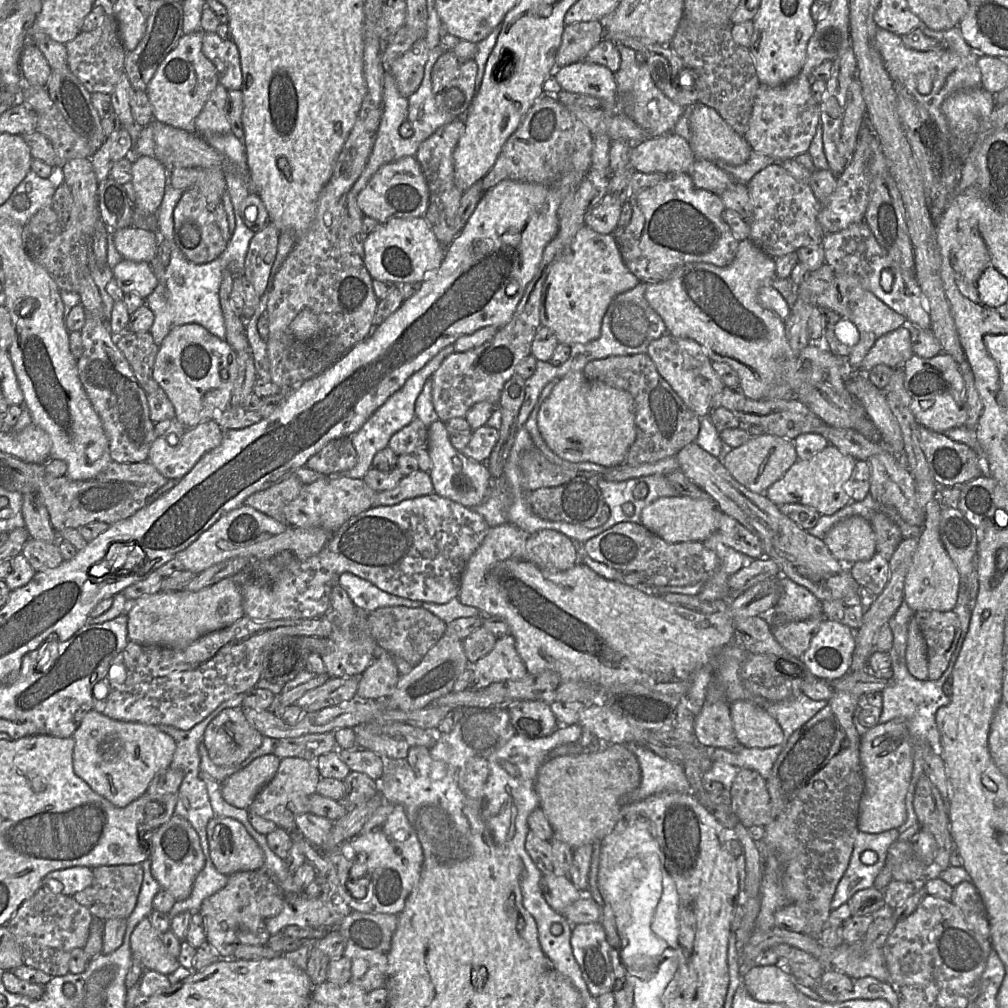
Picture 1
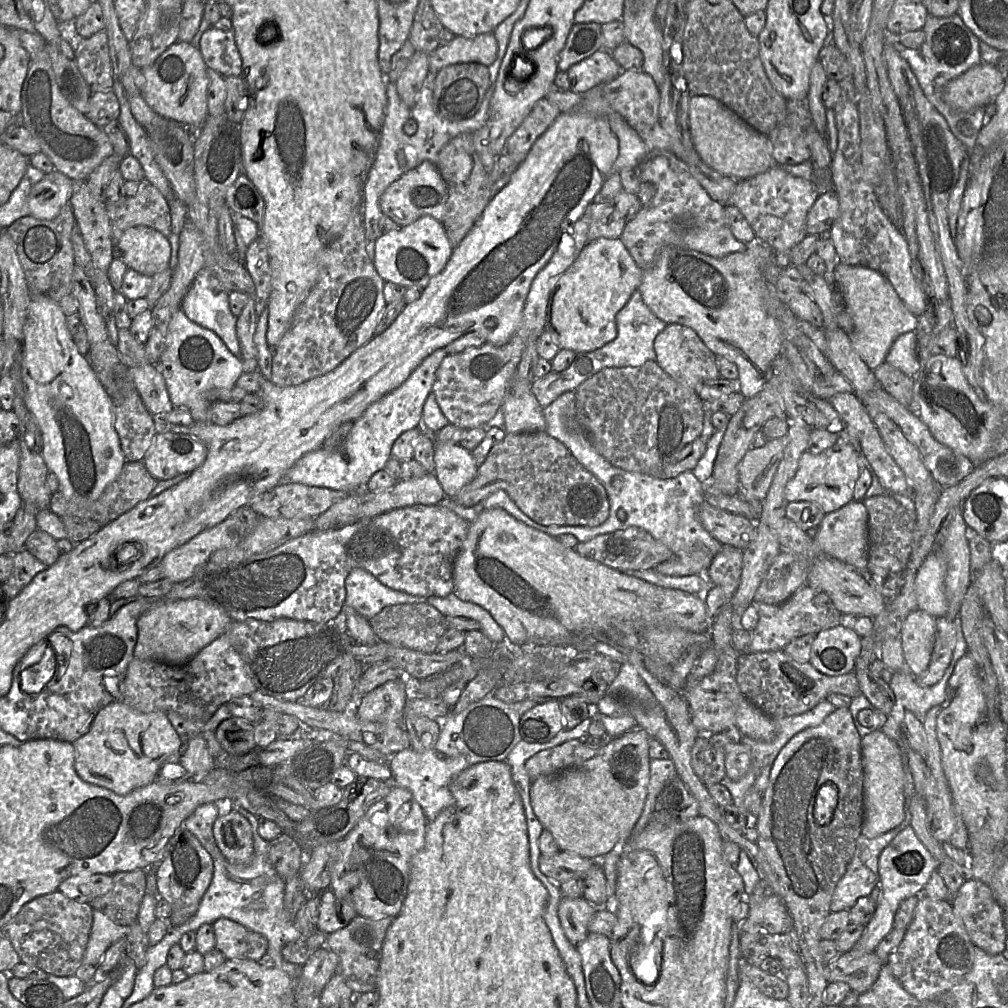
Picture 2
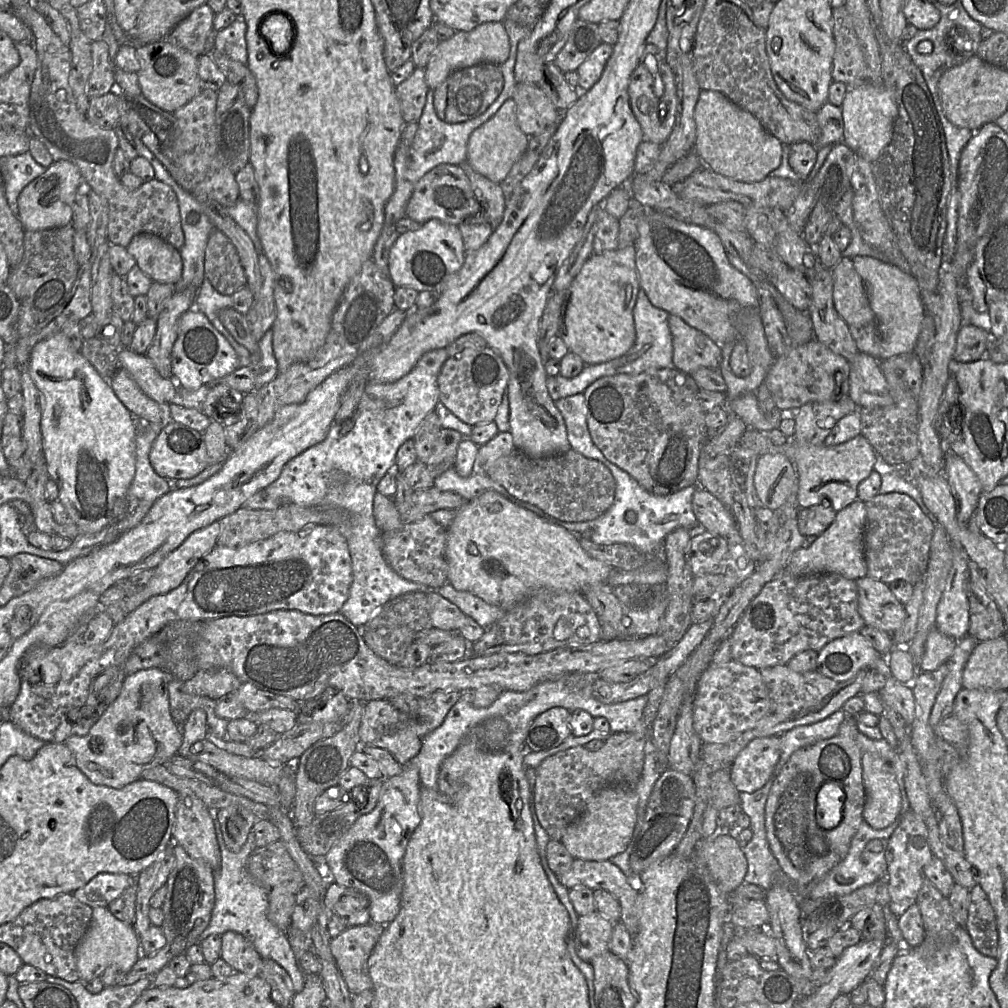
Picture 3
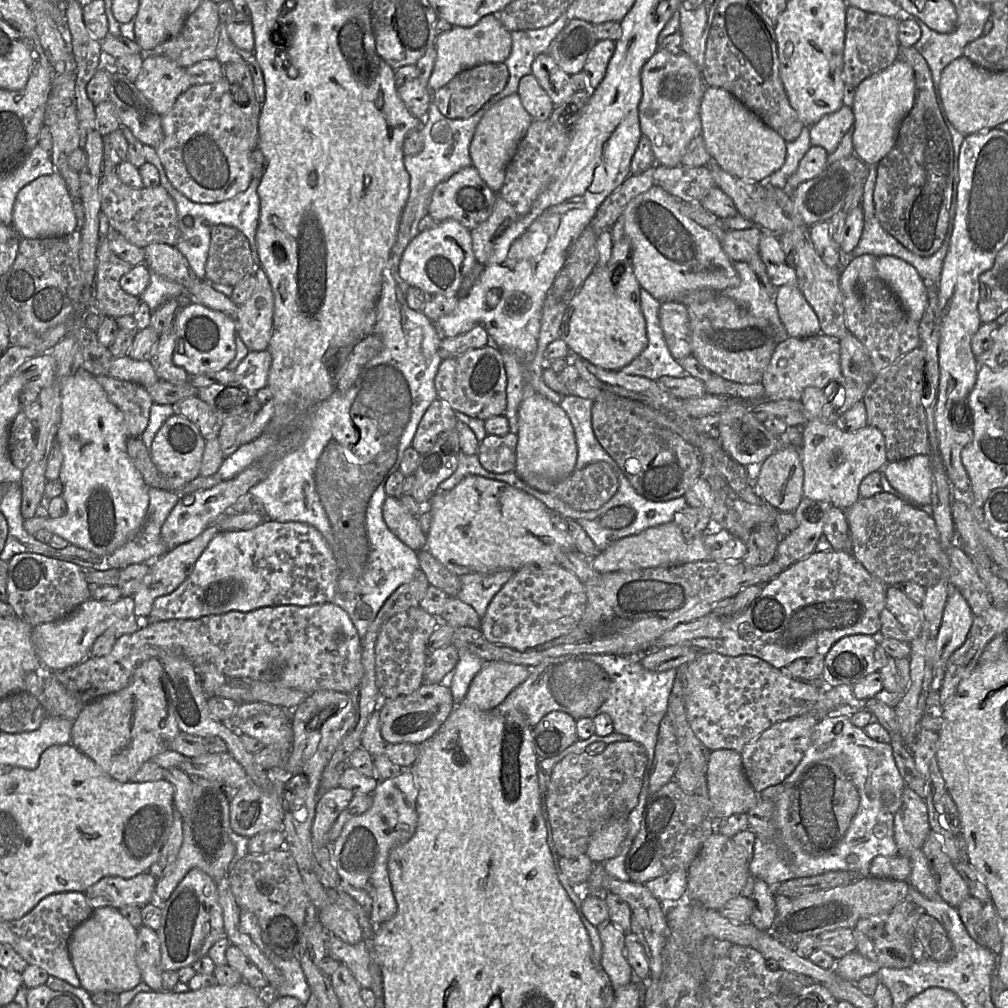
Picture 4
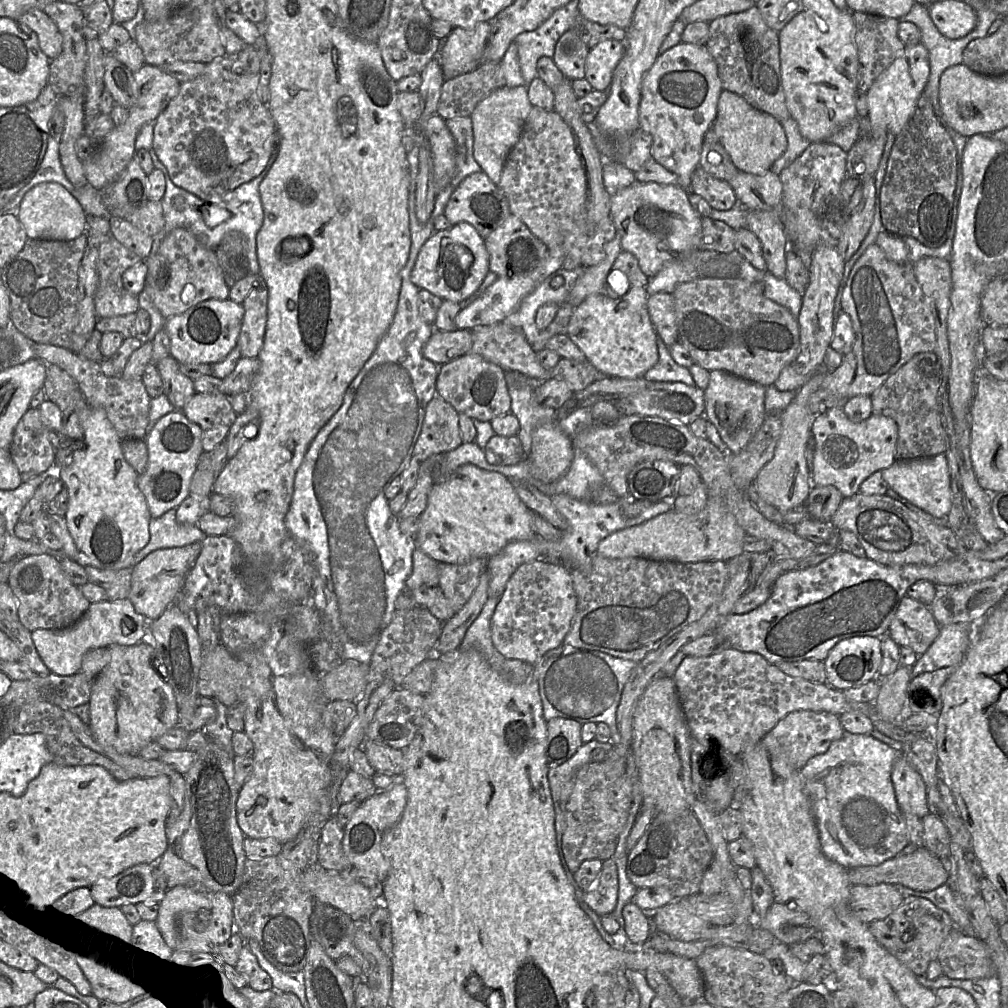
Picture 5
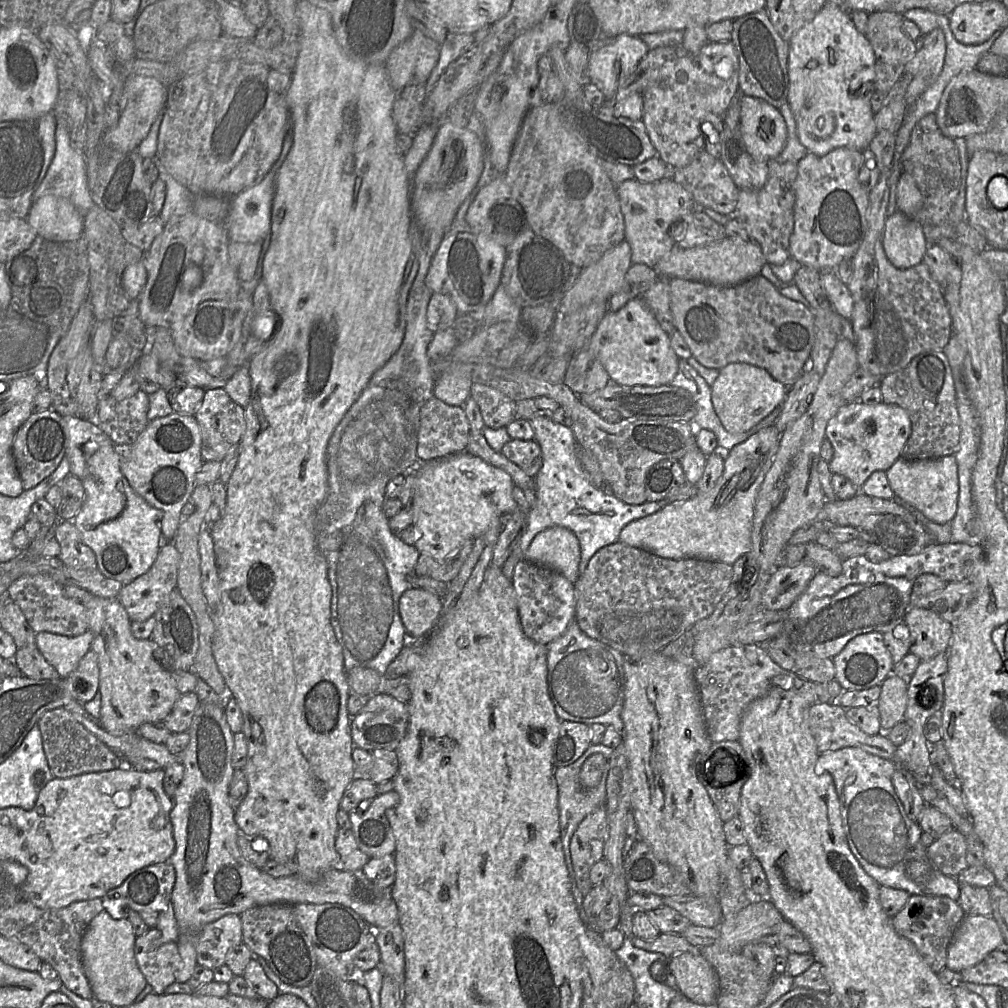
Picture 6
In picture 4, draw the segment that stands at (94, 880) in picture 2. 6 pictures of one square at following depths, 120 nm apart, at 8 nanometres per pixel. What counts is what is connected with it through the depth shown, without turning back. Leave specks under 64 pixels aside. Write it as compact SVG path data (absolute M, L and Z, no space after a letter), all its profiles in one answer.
M148 871L131 878L107 876L90 886L84 894L93 909L100 907L120 909L129 905L143 907L154 902L156 884L157 880Z

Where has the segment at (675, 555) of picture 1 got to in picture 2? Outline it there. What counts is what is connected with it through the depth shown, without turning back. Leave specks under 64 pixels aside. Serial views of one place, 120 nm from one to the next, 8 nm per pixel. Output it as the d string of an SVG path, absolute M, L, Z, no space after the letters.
M628 527L613 533L600 535L588 542L579 542L576 550L585 558L595 560L621 572L655 569L655 567L674 556L674 553L668 547L638 527Z

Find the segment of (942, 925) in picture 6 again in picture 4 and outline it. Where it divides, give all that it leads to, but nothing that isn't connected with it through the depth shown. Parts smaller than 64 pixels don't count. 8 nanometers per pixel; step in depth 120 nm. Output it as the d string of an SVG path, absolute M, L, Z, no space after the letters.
M905 898L888 912L861 918L853 928L856 950L877 963L880 968L903 969L910 967L915 962L915 927L923 914L926 913L921 906Z

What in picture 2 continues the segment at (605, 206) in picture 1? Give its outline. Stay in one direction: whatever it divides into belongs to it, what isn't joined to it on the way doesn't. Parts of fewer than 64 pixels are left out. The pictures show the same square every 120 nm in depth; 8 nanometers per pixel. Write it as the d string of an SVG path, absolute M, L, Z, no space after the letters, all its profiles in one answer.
M595 201L591 203L590 207L588 241L599 238L619 238L624 230L626 220L614 207L612 201Z

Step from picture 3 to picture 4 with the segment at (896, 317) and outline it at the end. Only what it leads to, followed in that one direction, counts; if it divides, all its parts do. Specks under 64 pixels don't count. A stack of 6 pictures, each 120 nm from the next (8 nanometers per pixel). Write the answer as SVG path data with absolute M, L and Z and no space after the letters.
M881 256L876 259L875 269L907 315L919 323L928 305L928 290L916 268L900 258Z

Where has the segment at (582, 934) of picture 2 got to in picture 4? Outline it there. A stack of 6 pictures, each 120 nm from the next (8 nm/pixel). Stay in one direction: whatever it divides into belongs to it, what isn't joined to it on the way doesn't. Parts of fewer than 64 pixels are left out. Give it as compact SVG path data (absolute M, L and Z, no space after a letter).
M610 920L599 924L597 929L602 943L601 966L614 989L634 981L633 969L625 955L627 934Z

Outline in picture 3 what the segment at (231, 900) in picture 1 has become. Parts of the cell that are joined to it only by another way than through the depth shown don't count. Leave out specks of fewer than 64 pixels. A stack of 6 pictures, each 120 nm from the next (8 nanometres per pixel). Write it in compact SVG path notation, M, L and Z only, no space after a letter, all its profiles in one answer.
M227 931L221 935L221 942L221 958L235 972L247 976L260 975L263 958L244 936L234 931Z

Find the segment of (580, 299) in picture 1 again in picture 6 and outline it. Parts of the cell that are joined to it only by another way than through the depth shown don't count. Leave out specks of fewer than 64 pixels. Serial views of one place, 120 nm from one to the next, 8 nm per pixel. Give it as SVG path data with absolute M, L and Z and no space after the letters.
M642 297L628 301L621 309L607 311L586 348L592 350L609 374L611 382L623 386L670 385L678 371L679 358Z

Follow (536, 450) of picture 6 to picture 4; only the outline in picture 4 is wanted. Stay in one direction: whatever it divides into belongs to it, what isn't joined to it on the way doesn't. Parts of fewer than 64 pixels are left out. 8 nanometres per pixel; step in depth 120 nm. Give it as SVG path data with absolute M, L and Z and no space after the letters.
M511 432L504 436L487 435L480 442L478 458L489 472L501 474L514 471L517 460L518 437Z

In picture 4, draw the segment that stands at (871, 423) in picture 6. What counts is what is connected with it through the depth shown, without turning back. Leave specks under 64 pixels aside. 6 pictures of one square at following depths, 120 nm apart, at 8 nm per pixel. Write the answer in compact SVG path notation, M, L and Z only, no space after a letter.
M810 419L801 427L800 459L803 467L803 497L846 509L860 498L859 486L871 472L888 462L882 432L866 425L855 431L842 431L834 424Z

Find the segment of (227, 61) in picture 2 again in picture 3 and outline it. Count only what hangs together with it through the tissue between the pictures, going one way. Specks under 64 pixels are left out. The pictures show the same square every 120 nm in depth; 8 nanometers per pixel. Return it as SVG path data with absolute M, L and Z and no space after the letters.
M238 17L230 26L216 32L214 49L234 61L247 65L246 31L245 20Z

